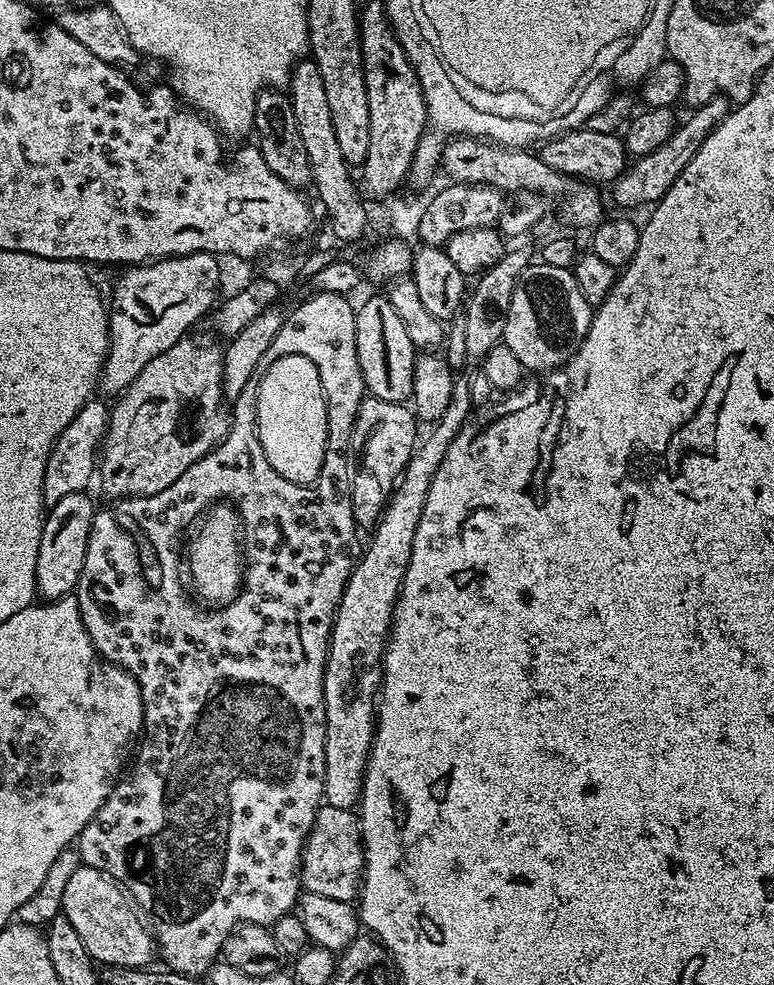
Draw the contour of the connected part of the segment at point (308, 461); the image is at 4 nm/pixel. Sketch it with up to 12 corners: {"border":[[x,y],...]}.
{"border":[[302,354],[258,380],[266,462],[315,485],[328,449],[318,366]]}

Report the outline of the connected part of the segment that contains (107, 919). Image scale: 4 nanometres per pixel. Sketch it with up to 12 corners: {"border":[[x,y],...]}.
{"border":[[81,865],[61,913],[95,963],[149,967],[155,941],[115,880]]}

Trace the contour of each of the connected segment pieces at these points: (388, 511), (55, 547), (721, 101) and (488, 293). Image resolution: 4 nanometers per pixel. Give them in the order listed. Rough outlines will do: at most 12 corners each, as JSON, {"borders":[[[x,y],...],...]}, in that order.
{"borders":[[[470,380],[419,441],[344,587],[324,667],[324,800],[355,809],[382,661]],[[87,491],[47,509],[36,591],[75,589],[86,562],[94,503]],[[727,96],[693,107],[662,146],[610,185],[620,208],[655,205],[730,111]],[[515,237],[471,287],[466,350],[481,361],[501,343],[510,298],[536,244]]]}

